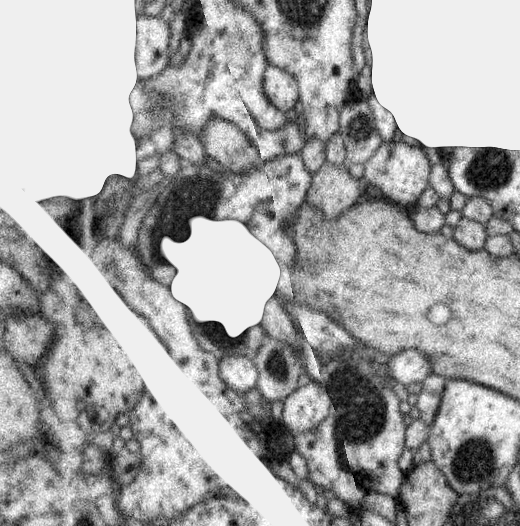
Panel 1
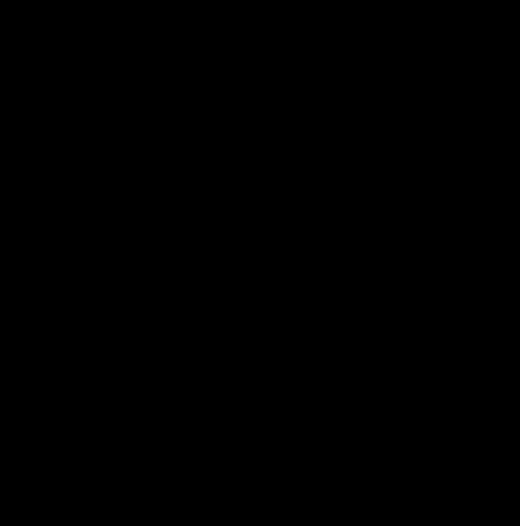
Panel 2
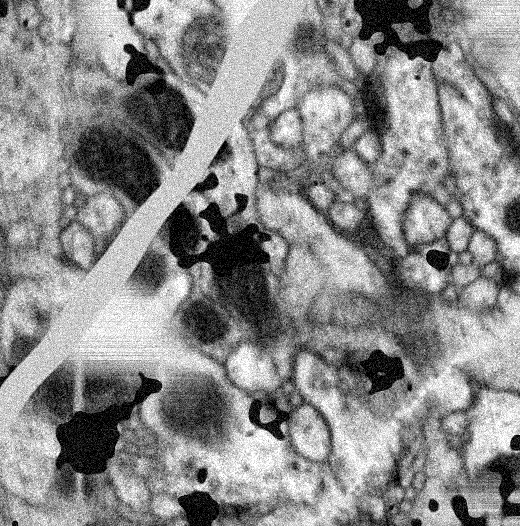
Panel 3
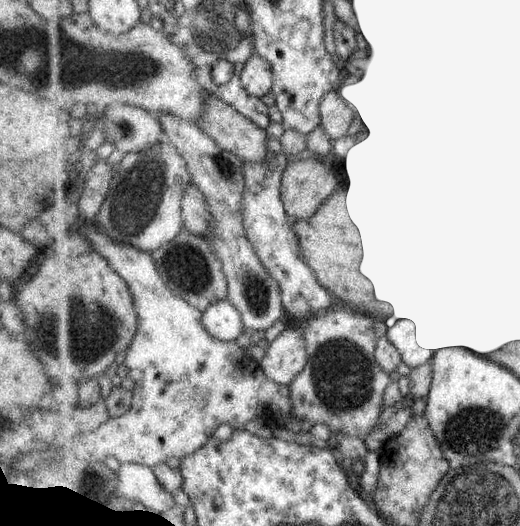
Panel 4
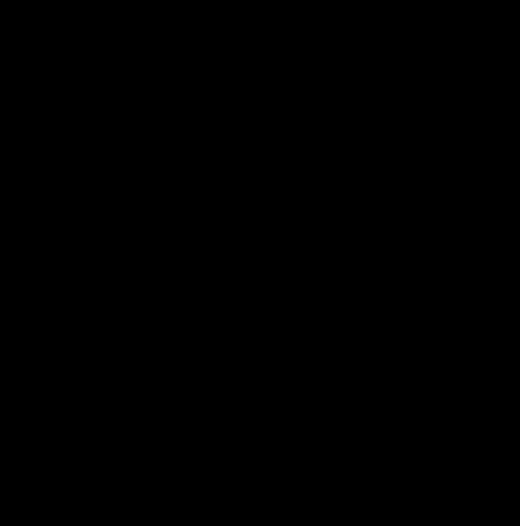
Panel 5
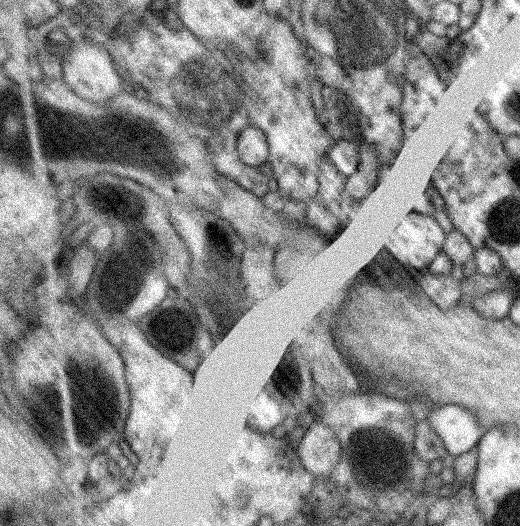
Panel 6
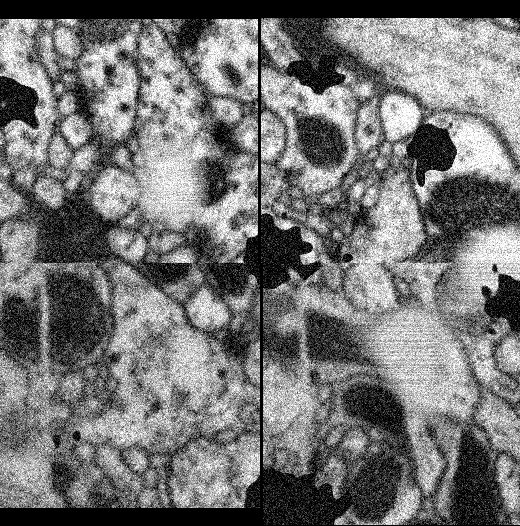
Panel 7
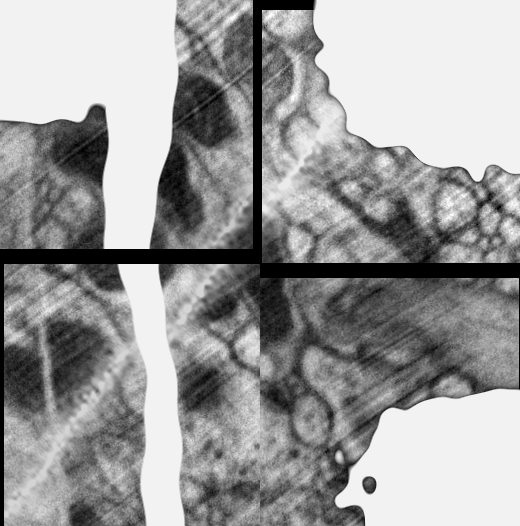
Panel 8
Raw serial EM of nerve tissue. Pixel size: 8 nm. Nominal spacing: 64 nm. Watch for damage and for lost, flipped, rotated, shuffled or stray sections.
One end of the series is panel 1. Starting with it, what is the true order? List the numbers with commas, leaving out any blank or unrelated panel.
1, 4, 6, 7, 8, 3

